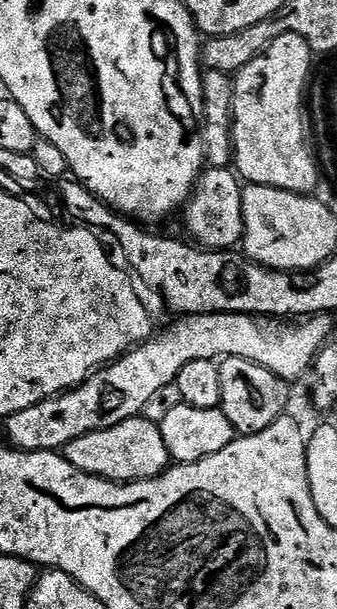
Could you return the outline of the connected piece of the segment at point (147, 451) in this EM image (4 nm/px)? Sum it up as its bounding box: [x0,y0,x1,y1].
[63,415,171,482]

